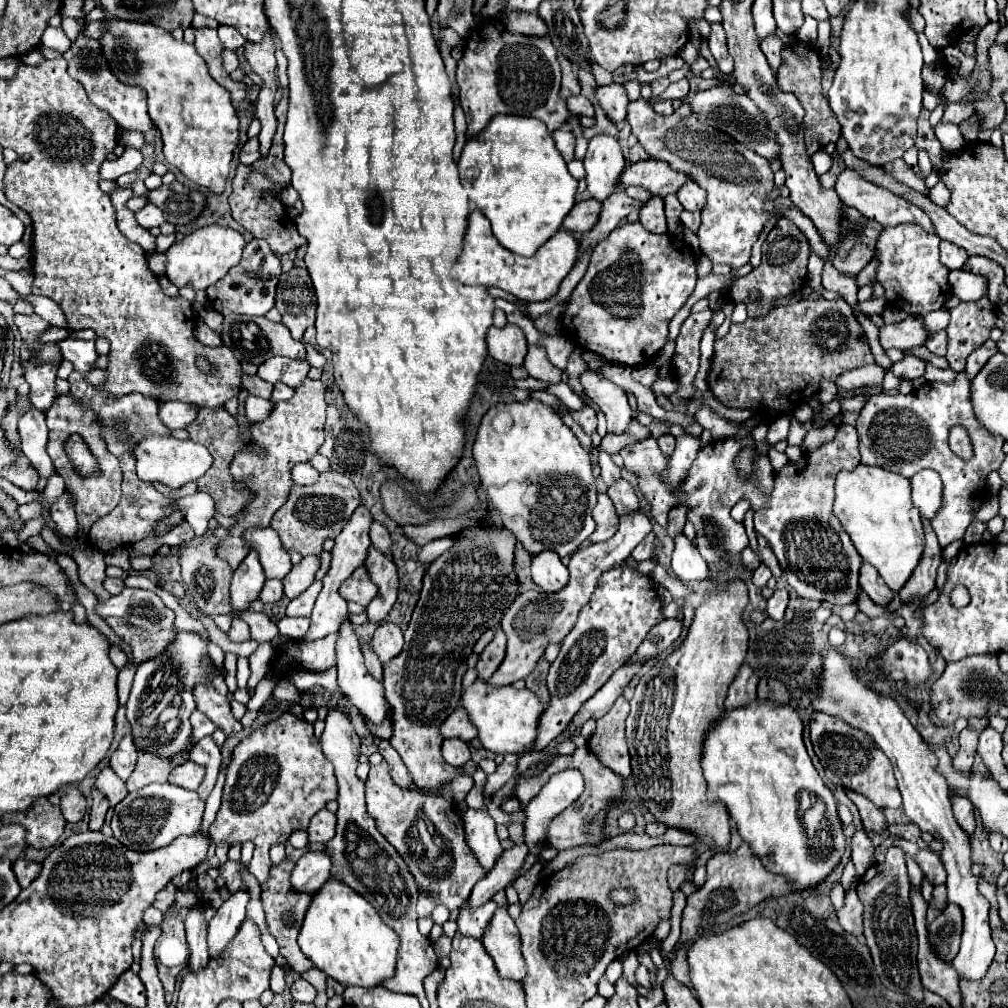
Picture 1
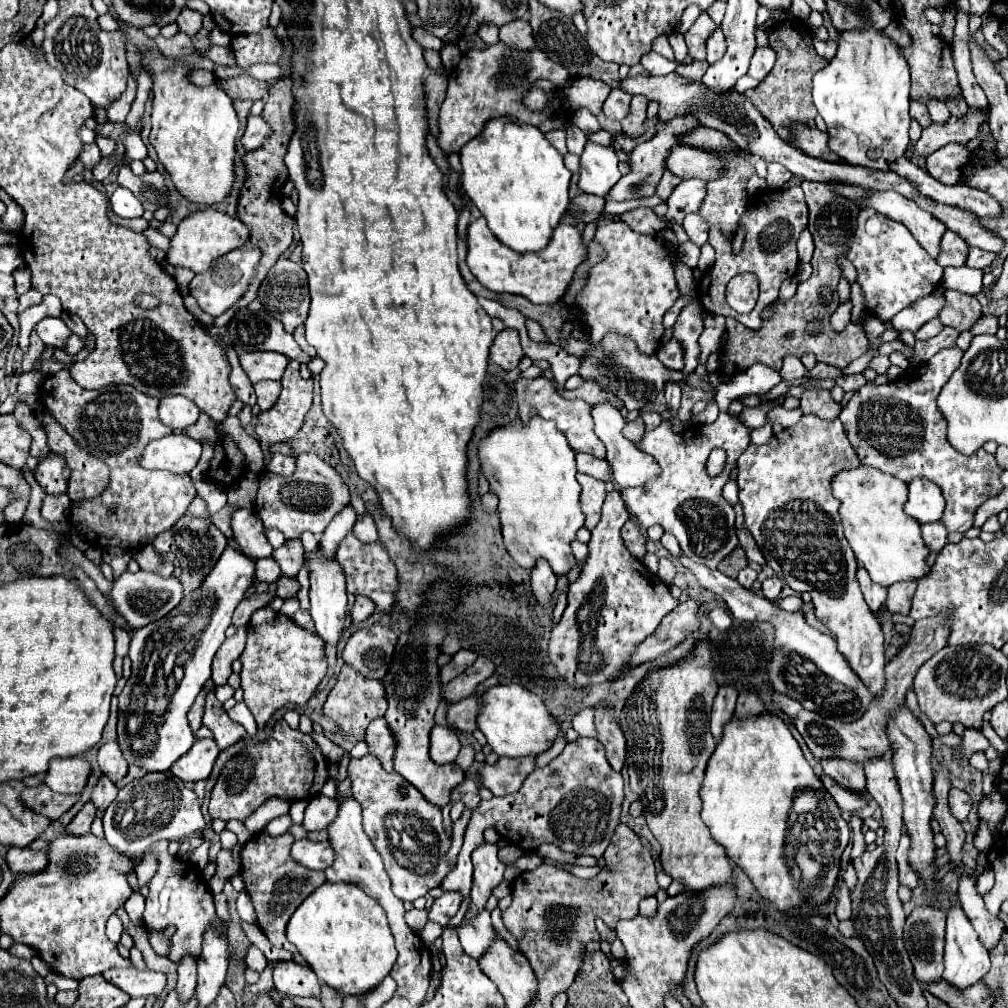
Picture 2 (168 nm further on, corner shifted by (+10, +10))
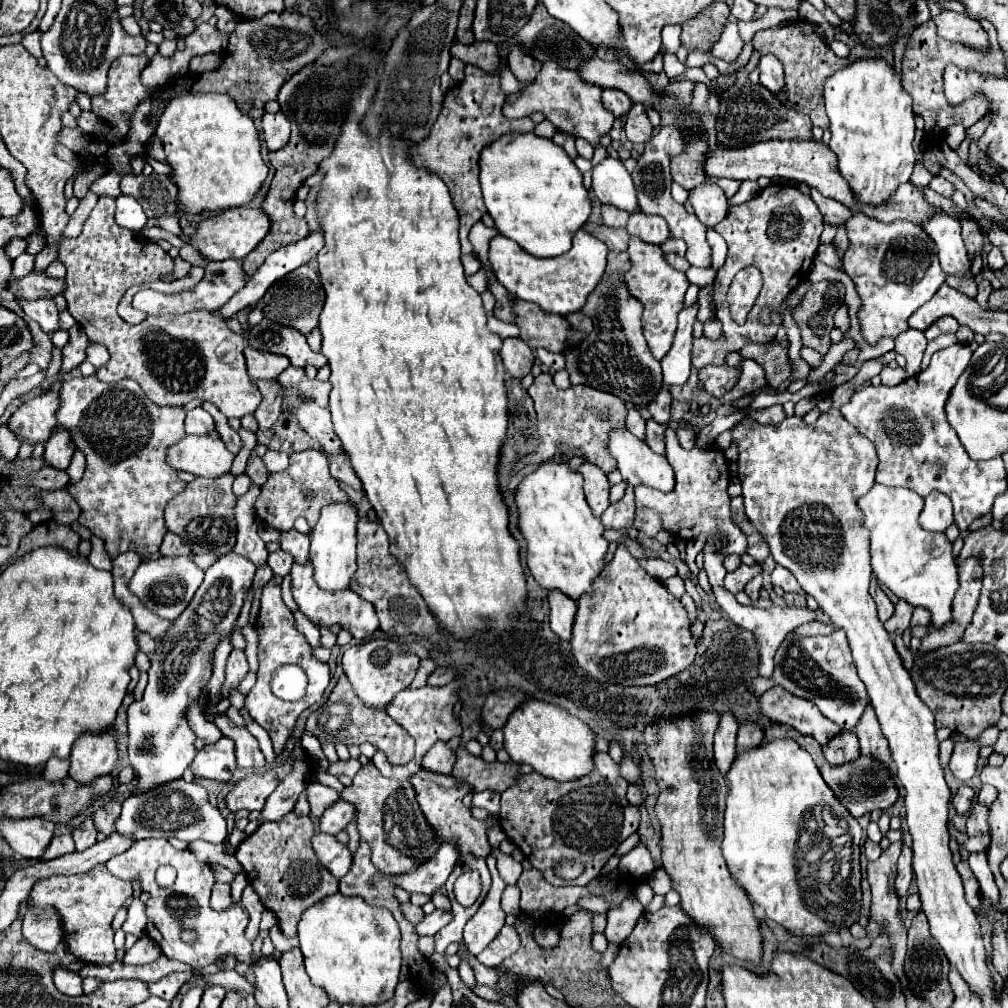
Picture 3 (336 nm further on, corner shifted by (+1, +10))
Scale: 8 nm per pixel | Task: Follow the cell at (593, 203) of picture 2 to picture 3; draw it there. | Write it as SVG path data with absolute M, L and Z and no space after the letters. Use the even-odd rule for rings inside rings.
M601 205L601 217L607 227L625 227L629 213L625 213L623 209L617 209L613 205Z

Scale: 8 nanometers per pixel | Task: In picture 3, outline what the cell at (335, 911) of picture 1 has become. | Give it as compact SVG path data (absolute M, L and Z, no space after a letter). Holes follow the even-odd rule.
M341 893L323 897L301 915L299 943L311 981L323 987L331 999L339 1001L339 1005L379 1005L393 997L401 969L401 933L389 909L383 911L377 905L369 905L363 897L345 897Z

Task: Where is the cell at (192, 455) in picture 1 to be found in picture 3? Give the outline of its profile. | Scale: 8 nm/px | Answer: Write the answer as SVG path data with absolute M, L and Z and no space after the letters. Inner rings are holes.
M185 435L167 451L167 461L177 471L189 471L199 477L219 477L231 469L233 453L219 437Z

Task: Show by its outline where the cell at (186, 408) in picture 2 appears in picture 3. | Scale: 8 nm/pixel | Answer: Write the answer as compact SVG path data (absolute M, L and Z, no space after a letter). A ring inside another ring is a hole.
M195 407L195 409L187 411L185 431L189 435L205 435L205 433L209 433L213 429L215 429L215 421L213 421L213 417L205 409Z

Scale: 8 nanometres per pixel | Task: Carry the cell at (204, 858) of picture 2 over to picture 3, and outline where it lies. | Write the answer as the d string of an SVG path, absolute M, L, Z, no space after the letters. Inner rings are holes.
M169 781L165 789L151 789L149 793L133 793L123 801L123 811L115 823L117 833L125 833L125 837L133 837L133 841L141 839L171 839L177 837L181 841L203 839L209 843L223 843L227 837L227 823L217 807L213 807L207 799L205 787L187 781Z

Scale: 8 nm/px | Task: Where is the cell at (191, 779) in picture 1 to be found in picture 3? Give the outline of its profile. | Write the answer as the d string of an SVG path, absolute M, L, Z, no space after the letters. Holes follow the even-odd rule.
M221 737L217 743L197 751L197 757L191 763L191 771L197 777L217 781L229 781L235 767L235 745L229 737Z

